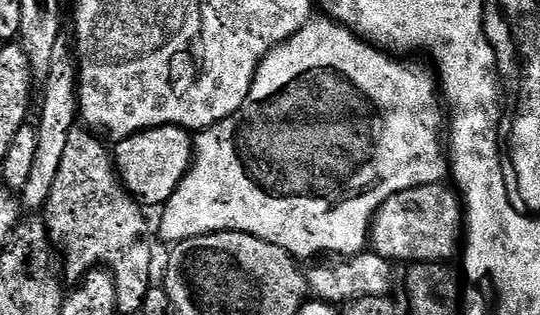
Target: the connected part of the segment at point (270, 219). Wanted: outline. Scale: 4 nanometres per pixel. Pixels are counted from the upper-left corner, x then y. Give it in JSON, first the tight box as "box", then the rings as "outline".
{"box":[161,20,447,259],"outline":[[[310,20],[290,41],[277,46],[266,55],[257,69],[245,106],[236,117],[228,117],[218,125],[202,129],[196,134],[192,166],[171,199],[163,206],[165,214],[161,217],[161,233],[169,243],[202,237],[208,233],[246,233],[267,243],[275,243],[275,247],[283,247],[283,251],[287,251],[295,259],[317,257],[320,253],[337,253],[333,255],[348,259],[366,252],[371,241],[373,218],[377,216],[377,209],[384,201],[403,191],[414,189],[417,185],[436,185],[446,180],[447,149],[446,146],[445,149],[441,146],[441,132],[445,125],[447,129],[447,113],[439,96],[438,78],[434,74],[433,78],[427,70],[420,69],[417,65],[405,66],[392,61],[385,54],[388,52],[374,47],[364,36],[354,33],[340,21],[317,20]]]}

